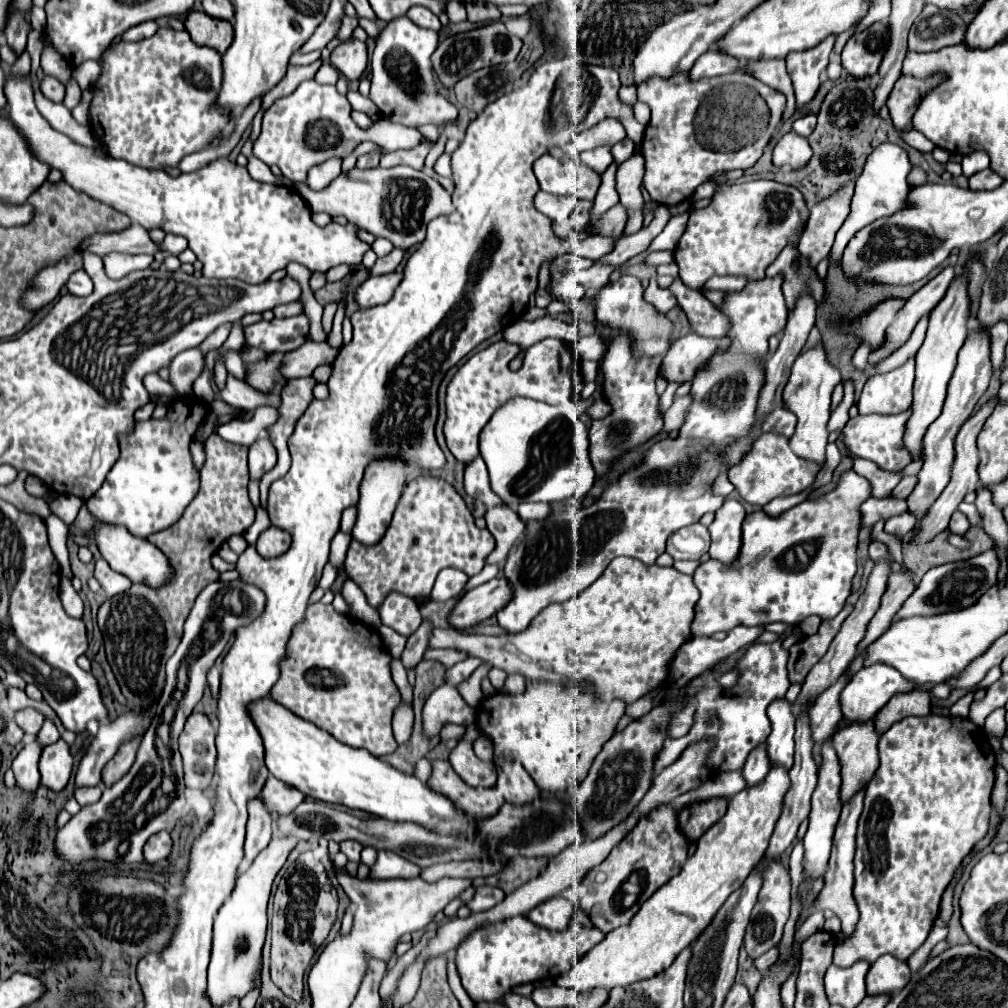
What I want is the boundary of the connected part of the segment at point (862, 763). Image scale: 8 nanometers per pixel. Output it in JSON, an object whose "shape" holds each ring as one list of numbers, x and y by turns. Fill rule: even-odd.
{"shape":[[874,717,850,723,834,733,834,747,842,763,842,801,872,779,878,765,878,741,880,733,874,727]]}

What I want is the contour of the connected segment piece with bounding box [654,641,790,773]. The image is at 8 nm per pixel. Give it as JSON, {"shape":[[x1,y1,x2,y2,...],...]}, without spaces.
{"shape":[[782,641,776,643,756,643,752,645,746,655,738,661,736,669,740,669,740,679,734,687,724,689,720,685,710,687,706,691,700,691,696,695,698,701,698,709,694,715,694,725,690,729,690,733,686,737,680,739,668,739,668,743,664,743,662,751,658,753,656,759,656,773,660,773,664,767,668,767,670,763,674,763,678,759,678,755,692,743,692,741,700,741,704,739,706,733,712,731,708,719,710,715,718,715,718,719,722,721,720,731,714,731,718,741,716,741,716,749,712,751,708,765,712,767,712,771,734,771,744,767,744,761,748,757,748,753,758,747,762,741,768,739,770,735,770,719,766,715,768,705,778,699,784,697,788,687,790,687,790,679,788,679,788,671,786,671,786,661,788,661,788,651,782,649]]}

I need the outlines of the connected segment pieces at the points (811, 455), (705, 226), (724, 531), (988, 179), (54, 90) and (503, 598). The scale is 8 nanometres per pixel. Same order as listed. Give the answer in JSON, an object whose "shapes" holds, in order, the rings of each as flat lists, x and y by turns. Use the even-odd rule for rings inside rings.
{"shapes":[[[818,343,810,351,800,353,792,365,792,375,784,387,782,401,786,407,798,417,796,433,790,439,792,451,804,459,814,459,818,463,824,463,824,451,828,445,828,419,830,419,830,395,832,389,842,381,840,369,834,367,834,363,828,357,826,345]],[[750,181,750,183,724,183,712,197,712,203,704,209,692,211,686,233,682,235,674,261,680,267,680,279,700,289,712,275,746,275,750,281,762,279,766,267,780,255,780,251,796,237,798,229,808,219,808,207,796,187,782,185,776,181]],[[728,499,718,511,716,519,712,521,710,535,712,535,712,545,710,545,710,557,720,559,722,563,730,563,736,559,740,551,740,541,742,541,742,521,744,521,744,507,736,499]],[[984,169,970,177,970,189,972,191,992,191,992,189,1000,187,1002,181,1004,179,1000,179,992,169]],[[44,75,44,79,40,81,40,91,46,99,50,99,54,103,62,103,62,99,64,99,64,85,50,75]],[[496,577,484,585,478,585,454,605,448,623,454,629,472,629,480,621,492,617,500,607,504,607,510,595,512,589,504,577]]]}

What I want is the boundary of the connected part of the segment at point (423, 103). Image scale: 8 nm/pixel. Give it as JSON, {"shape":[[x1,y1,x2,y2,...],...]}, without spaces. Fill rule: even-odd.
{"shape":[[408,17,392,19,376,37,376,47,370,57,372,85,368,99,378,107,380,117,406,127,446,125,456,121,458,109,438,93,432,75,432,53,438,47,438,33,414,25]]}

